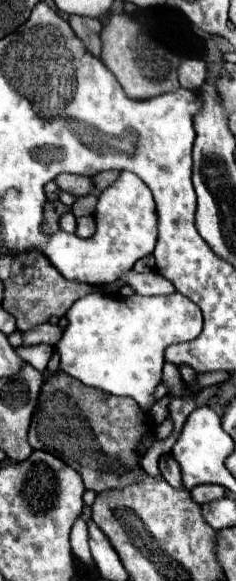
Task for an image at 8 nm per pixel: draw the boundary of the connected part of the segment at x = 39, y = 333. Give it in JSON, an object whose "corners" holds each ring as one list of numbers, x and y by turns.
{"corners":[[43,323,41,327,33,327,33,331,23,333,23,345,37,345,37,343,47,343,55,345,61,339,61,329,59,325]]}

